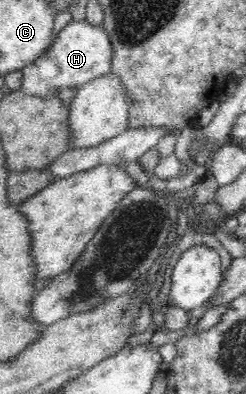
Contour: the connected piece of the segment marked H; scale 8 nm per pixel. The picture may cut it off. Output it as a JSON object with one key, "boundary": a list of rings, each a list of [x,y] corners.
{"boundary":[[[86,19],[72,21],[57,33],[52,43],[34,63],[21,69],[20,90],[31,96],[50,98],[62,89],[78,89],[97,77],[110,73],[112,44],[103,26],[92,26]]]}

